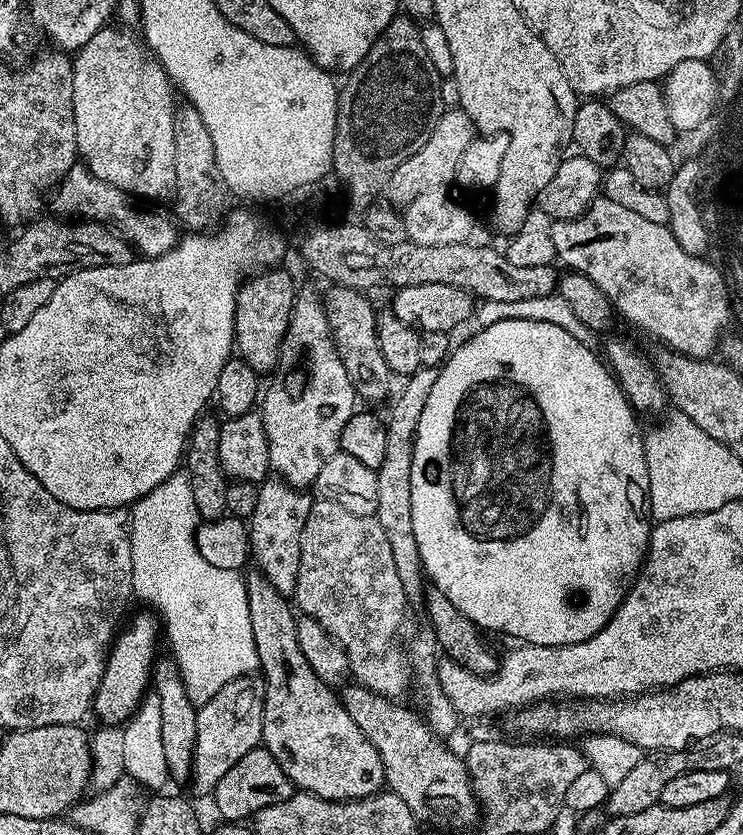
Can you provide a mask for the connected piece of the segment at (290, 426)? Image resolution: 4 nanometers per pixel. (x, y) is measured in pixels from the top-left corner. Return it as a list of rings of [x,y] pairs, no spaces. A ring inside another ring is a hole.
[[[301,287],[296,293],[292,317],[280,347],[280,359],[270,379],[272,381],[263,389],[262,407],[259,409],[266,430],[268,467],[292,488],[311,489],[318,478],[318,470],[322,470],[332,455],[340,451],[342,430],[346,430],[346,422],[350,422],[358,408],[358,397],[350,382],[350,374],[346,374],[346,366],[342,366],[342,358],[332,340],[325,297],[312,288]]]

